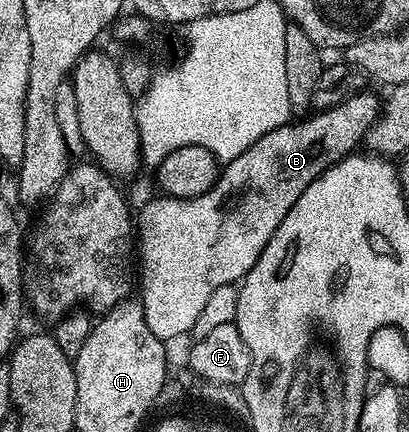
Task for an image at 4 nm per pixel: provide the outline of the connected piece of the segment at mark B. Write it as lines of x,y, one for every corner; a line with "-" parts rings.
369,92
353,94
332,108
311,113
305,120
295,121
260,136
260,140
236,156
236,160
221,167
218,183
208,192
195,198
157,196
139,214
137,211
136,246
140,251
140,286
142,282
140,301
144,320
148,320
148,328
152,328
157,338
169,340
181,334
189,335
204,304
208,304
208,296
212,296
212,292
221,286
241,283
256,264
260,252
264,252
276,228
280,228
280,220
284,220
292,204
300,200
304,188
308,188
308,184
315,182
330,166
355,153
357,146
354,145
357,142
359,145
365,139
379,113
380,98
376,95

